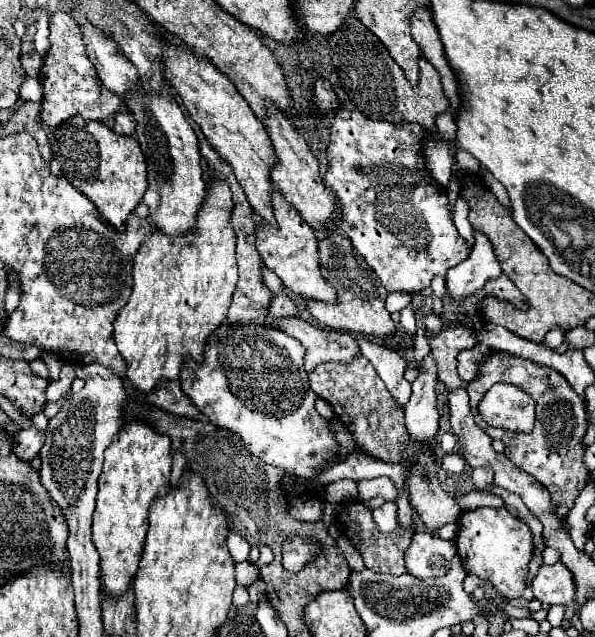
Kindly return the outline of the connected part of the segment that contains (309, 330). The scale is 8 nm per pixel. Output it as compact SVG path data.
M286 316L286 318L272 318L270 324L274 330L296 338L306 354L304 354L304 370L310 372L322 362L350 362L358 352L356 338L344 330L330 330L318 328L306 322L300 316Z

